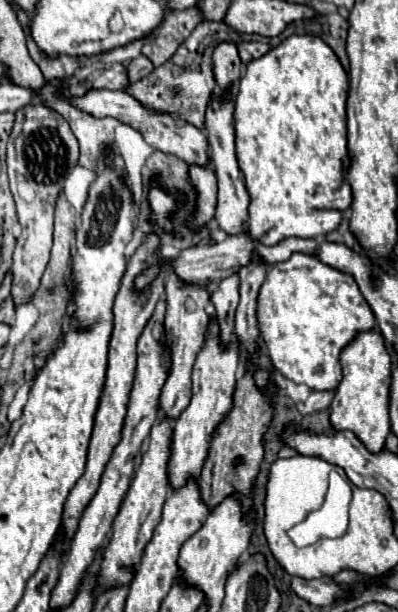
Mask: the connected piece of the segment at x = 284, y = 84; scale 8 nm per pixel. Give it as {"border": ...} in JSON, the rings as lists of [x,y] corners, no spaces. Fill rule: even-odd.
{"border":[[[292,34],[286,38],[280,46],[272,48],[268,54],[264,54],[258,60],[252,60],[246,66],[246,74],[238,82],[238,94],[234,98],[234,130],[236,156],[240,170],[246,178],[246,190],[250,192],[250,234],[258,238],[262,244],[278,244],[284,238],[298,236],[298,238],[316,238],[320,234],[328,234],[338,228],[342,220],[342,212],[350,208],[352,204],[352,190],[346,180],[346,170],[350,164],[350,154],[348,154],[348,140],[346,140],[346,96],[348,96],[348,74],[342,68],[340,60],[332,52],[332,48],[318,36],[308,36],[308,34]]]}

